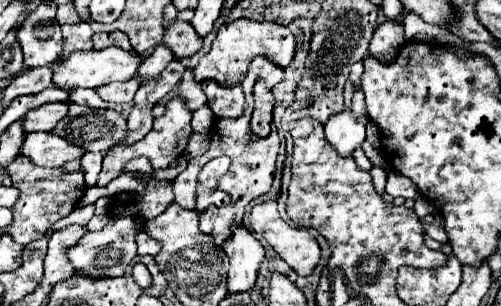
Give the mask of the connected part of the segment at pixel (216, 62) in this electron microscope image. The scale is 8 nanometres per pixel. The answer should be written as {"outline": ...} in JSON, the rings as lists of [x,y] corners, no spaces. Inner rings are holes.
{"outline":[[[234,20],[218,30],[218,36],[214,38],[210,52],[194,68],[194,78],[198,82],[216,80],[218,84],[234,86],[244,80],[248,64],[254,60],[254,56],[266,56],[268,60],[274,60],[274,64],[278,64],[280,68],[286,68],[294,58],[294,48],[294,34],[284,26],[278,26],[274,22]]]}

